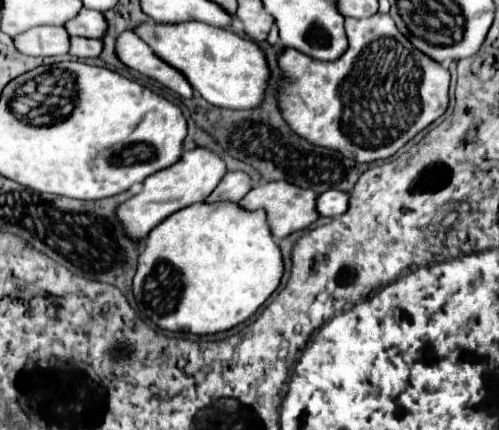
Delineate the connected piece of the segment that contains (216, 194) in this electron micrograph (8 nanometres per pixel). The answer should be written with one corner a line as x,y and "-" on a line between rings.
230,172
220,180
220,186
204,200
212,202
238,202
250,190
250,176
244,172

